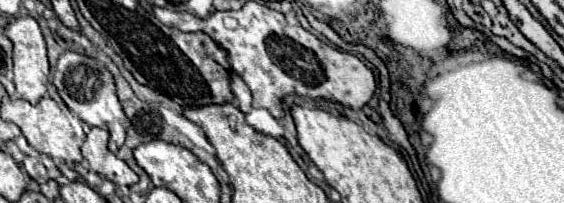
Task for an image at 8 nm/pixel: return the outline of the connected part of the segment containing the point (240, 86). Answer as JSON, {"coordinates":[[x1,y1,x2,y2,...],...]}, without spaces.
{"coordinates":[[231,79,231,87,233,87,233,91,237,93,239,91,239,95,235,95,235,105,243,111,243,113,247,113,249,109,251,109,251,93,249,93,249,87,239,79]]}

